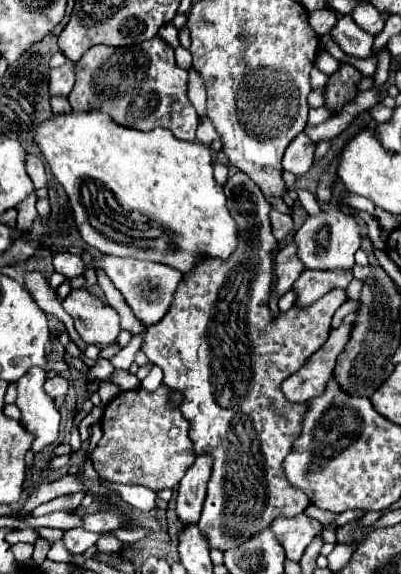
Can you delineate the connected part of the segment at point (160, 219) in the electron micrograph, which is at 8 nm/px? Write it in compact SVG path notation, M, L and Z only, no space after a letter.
M69 113L69 115L55 115L53 119L49 119L47 123L43 123L41 127L37 127L37 145L41 149L41 153L45 155L51 173L59 179L59 183L65 187L67 197L69 197L69 205L73 209L73 217L75 217L75 225L83 237L83 241L89 247L95 247L101 253L109 253L109 255L117 255L117 257L135 257L135 259L145 259L145 261L155 261L155 263L163 263L169 267L175 267L183 273L191 273L201 259L205 257L219 257L219 259L229 259L235 249L237 249L237 223L231 217L229 209L227 209L227 197L223 193L223 187L215 181L213 177L213 157L211 157L211 149L203 143L187 143L181 141L177 137L173 137L171 131L165 129L153 129L153 131L135 131L135 129L127 129L127 127L117 127L109 115L105 113Z

